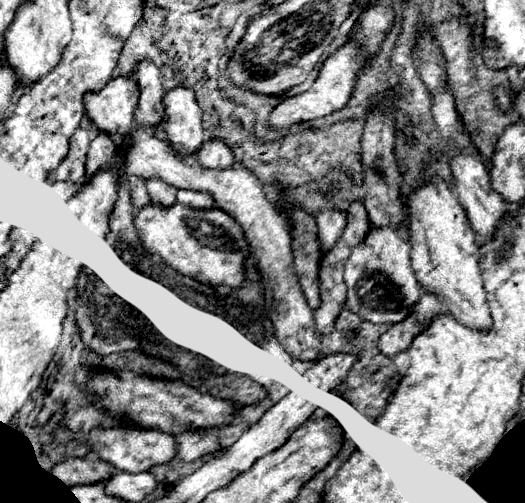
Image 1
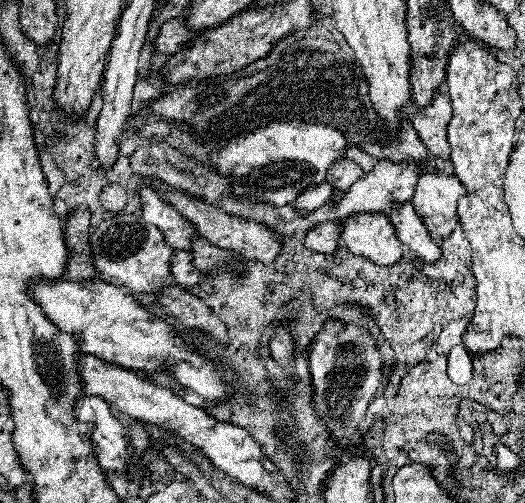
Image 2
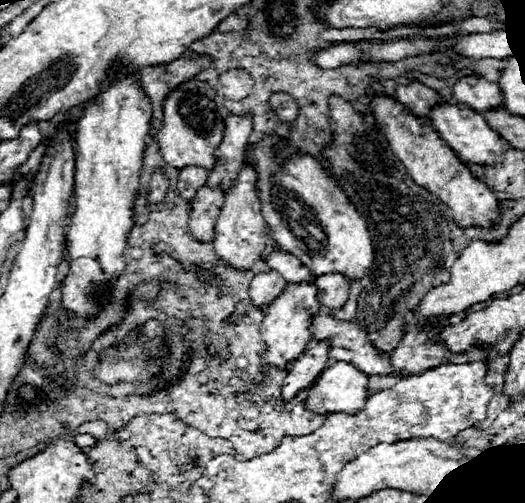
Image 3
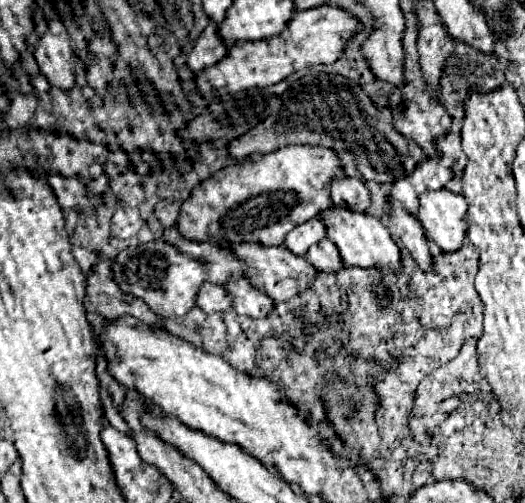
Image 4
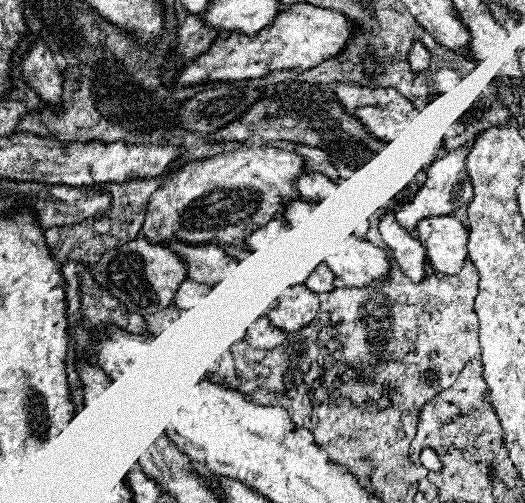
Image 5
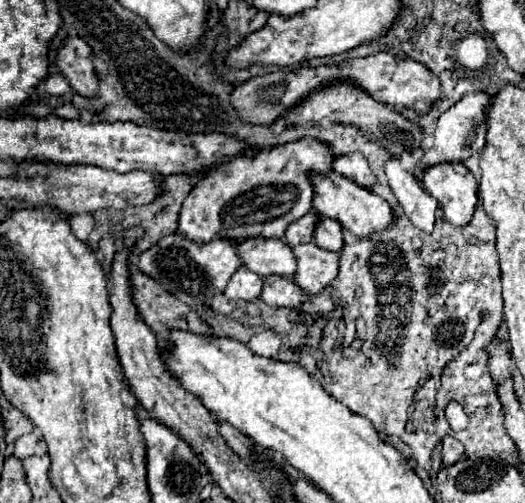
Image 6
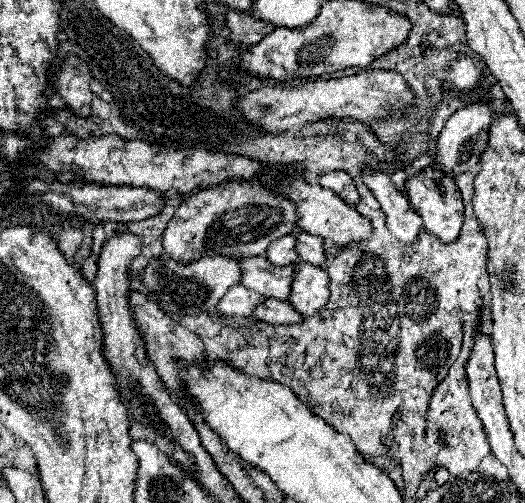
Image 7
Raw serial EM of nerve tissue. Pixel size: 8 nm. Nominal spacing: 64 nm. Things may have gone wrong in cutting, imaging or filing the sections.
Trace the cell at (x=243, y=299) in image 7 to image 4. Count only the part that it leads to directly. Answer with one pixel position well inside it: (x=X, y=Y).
(x=215, y=299)

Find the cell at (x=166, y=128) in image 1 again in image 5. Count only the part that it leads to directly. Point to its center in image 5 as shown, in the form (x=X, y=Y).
(x=355, y=260)

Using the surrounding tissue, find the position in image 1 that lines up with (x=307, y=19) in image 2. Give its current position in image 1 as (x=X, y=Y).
(x=77, y=362)

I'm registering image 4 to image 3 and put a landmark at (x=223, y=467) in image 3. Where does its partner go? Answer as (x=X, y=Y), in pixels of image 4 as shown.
(x=483, y=356)

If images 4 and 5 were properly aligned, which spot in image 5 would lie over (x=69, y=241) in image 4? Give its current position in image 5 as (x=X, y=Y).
(x=49, y=245)

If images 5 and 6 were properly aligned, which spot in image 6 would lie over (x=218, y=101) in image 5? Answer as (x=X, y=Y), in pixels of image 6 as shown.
(x=258, y=91)

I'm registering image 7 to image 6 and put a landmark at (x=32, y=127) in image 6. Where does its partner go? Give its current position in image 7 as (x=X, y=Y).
(x=22, y=138)

